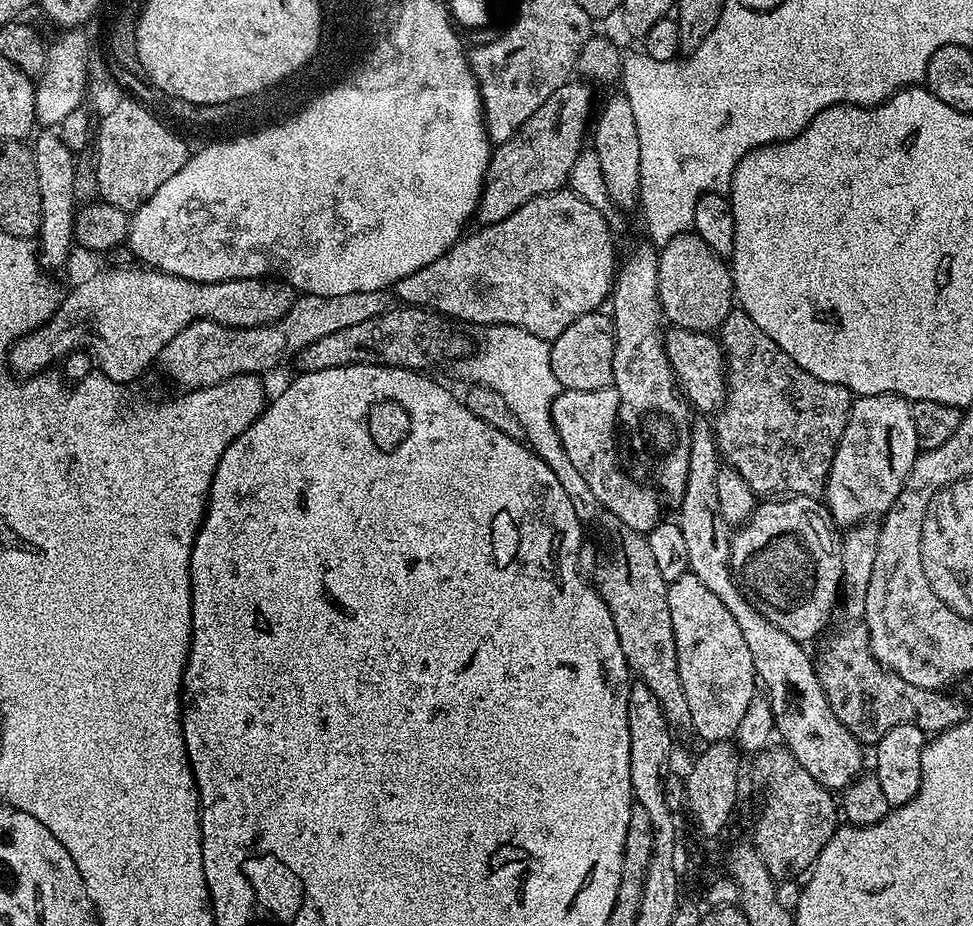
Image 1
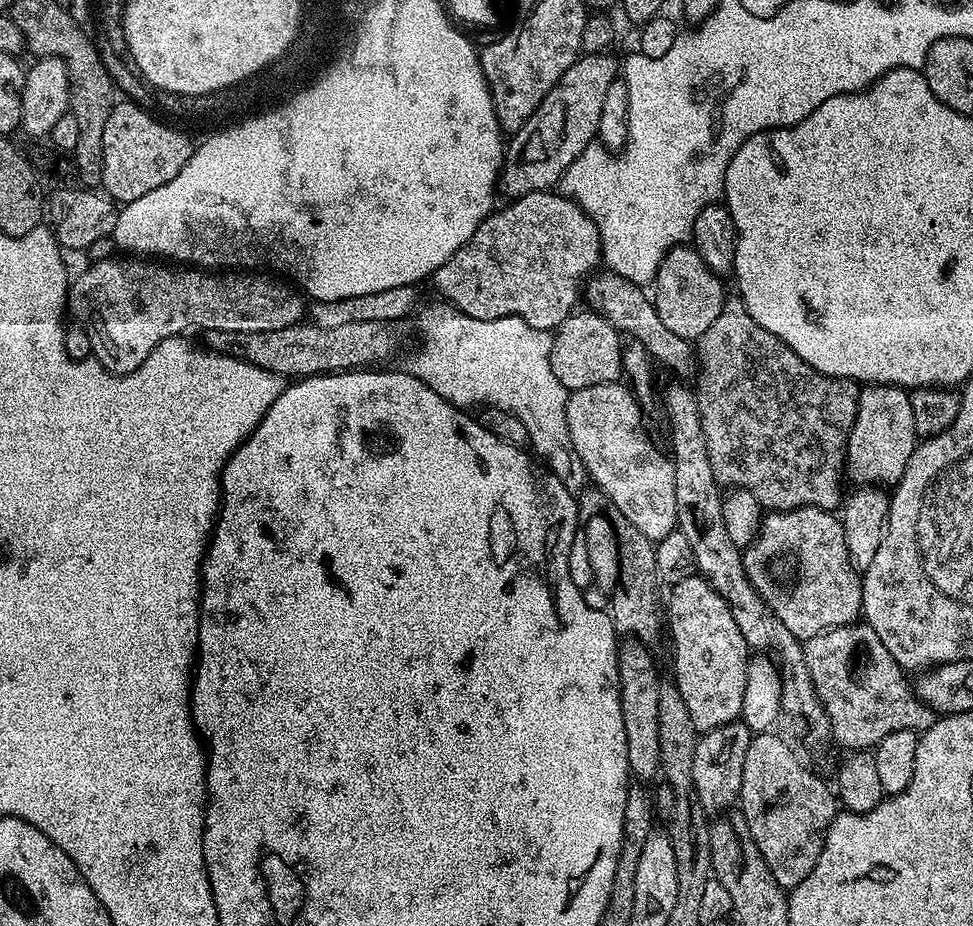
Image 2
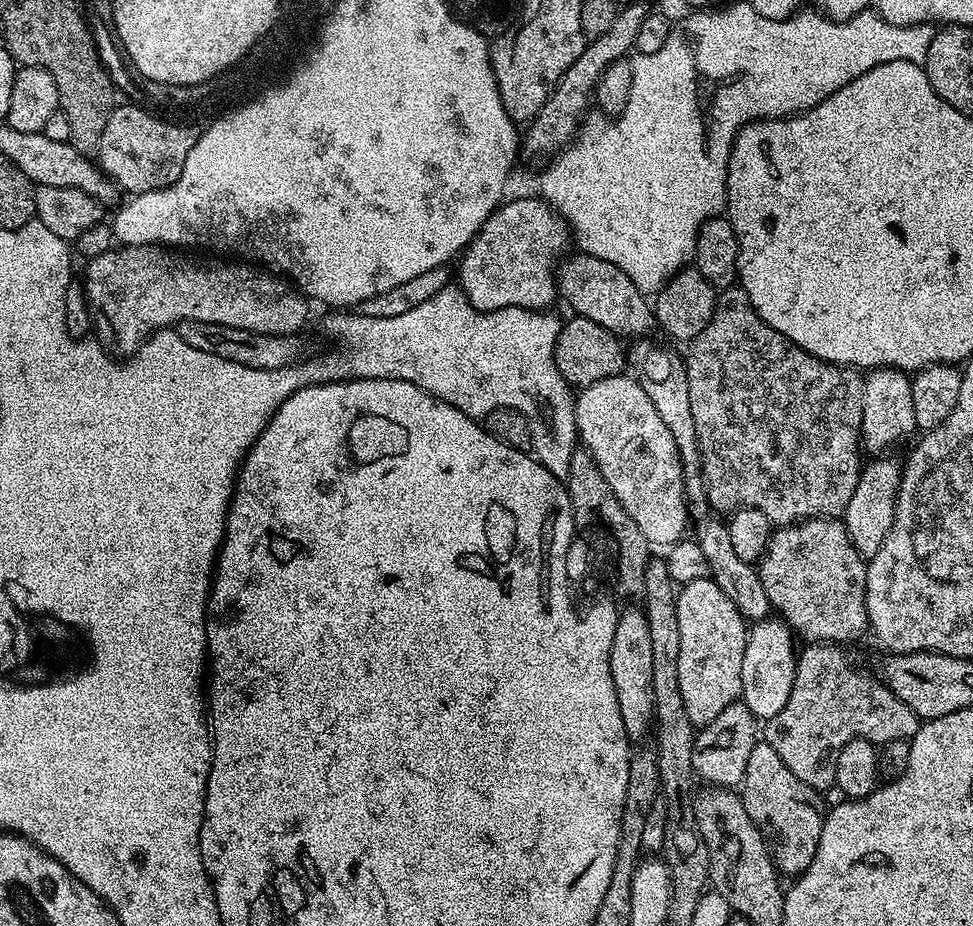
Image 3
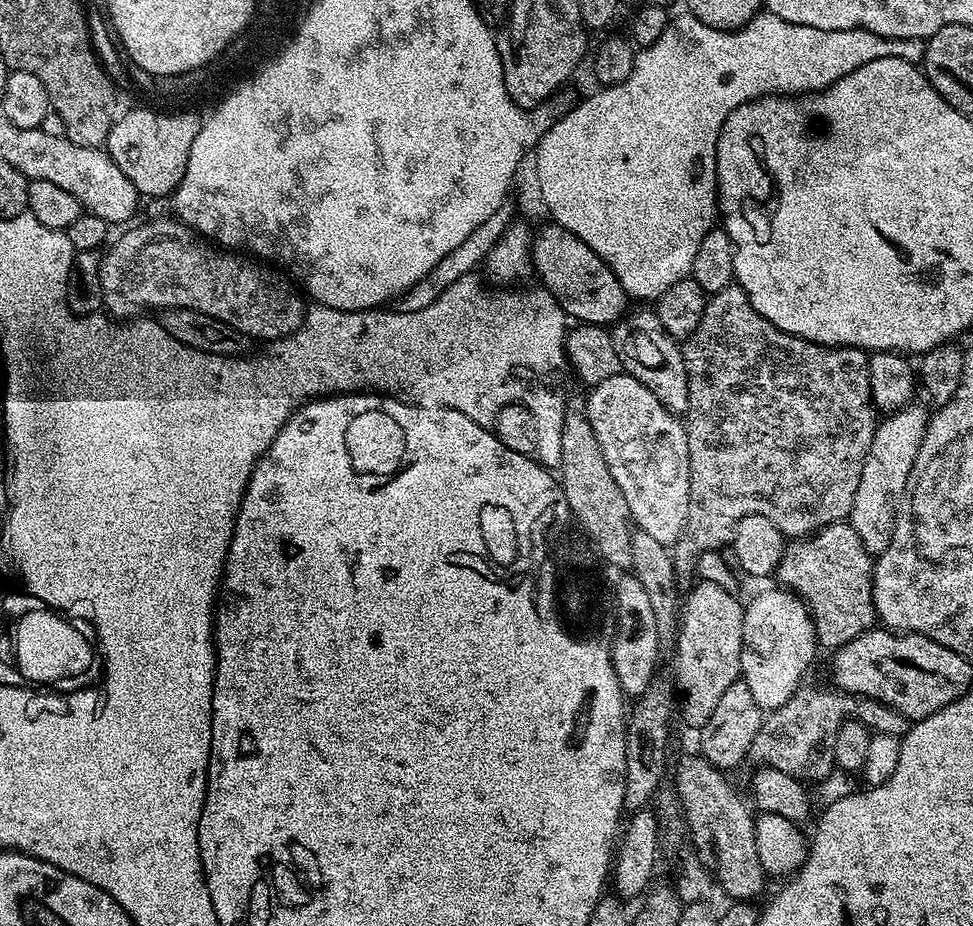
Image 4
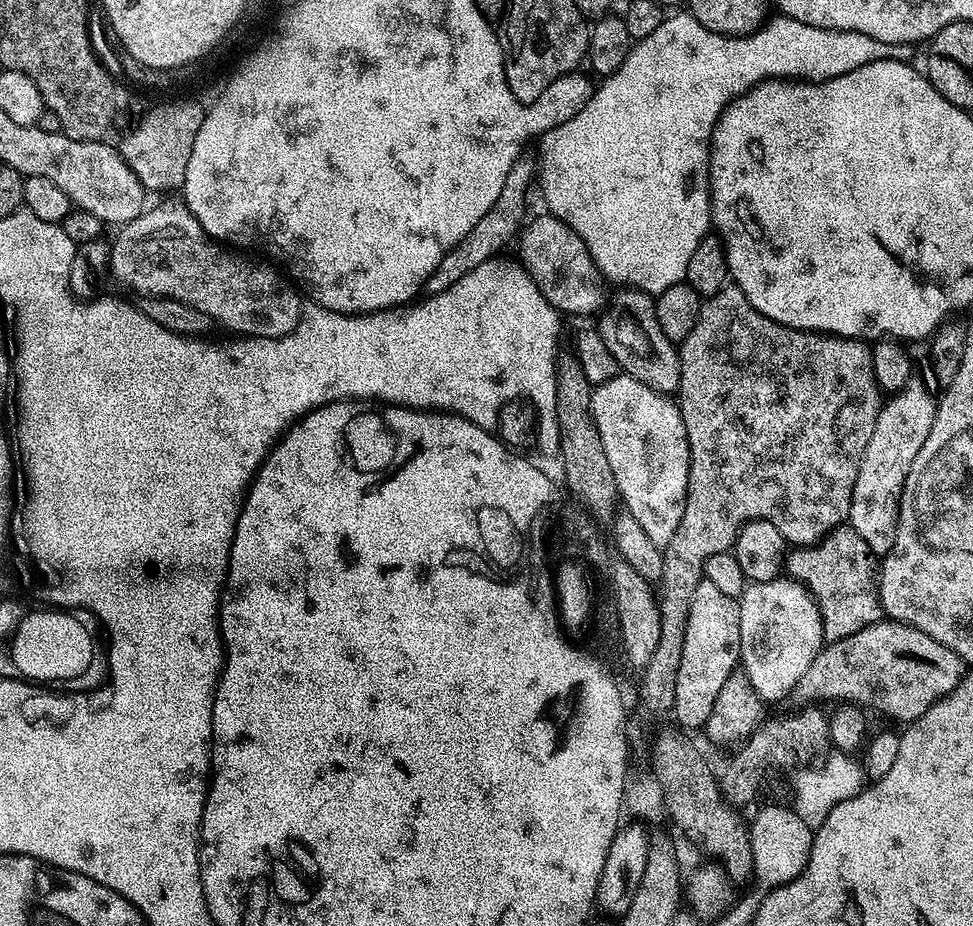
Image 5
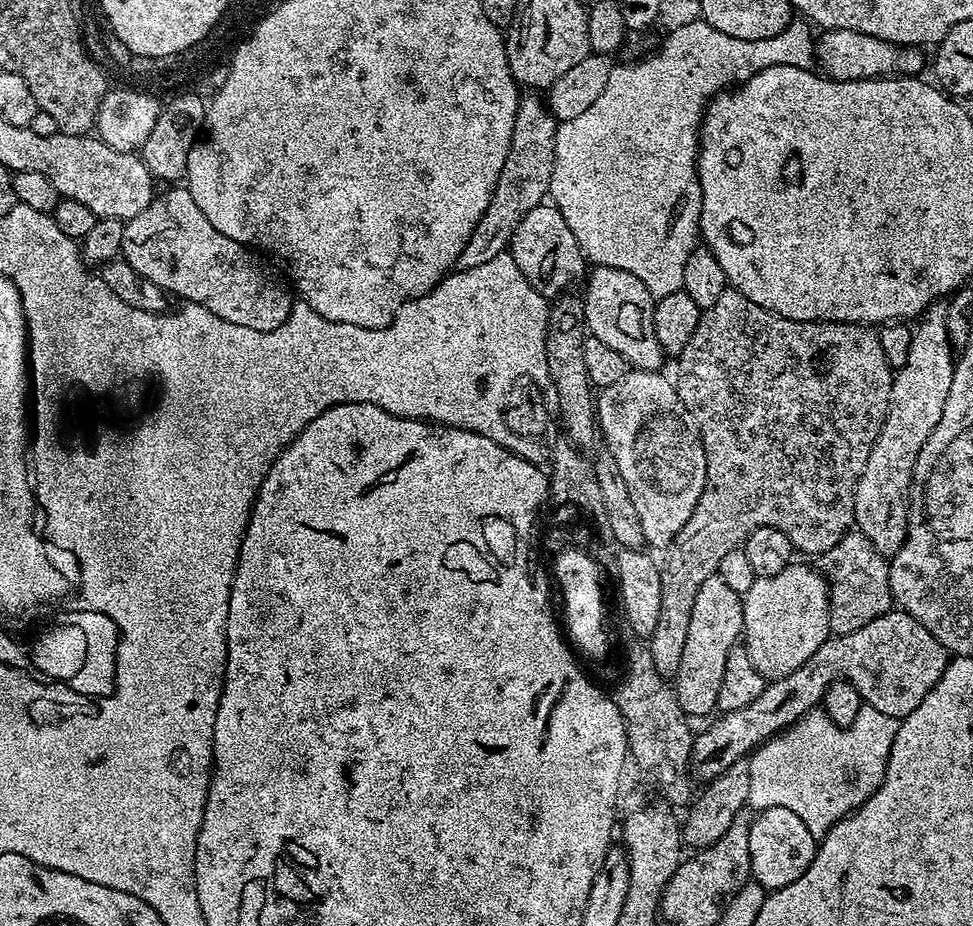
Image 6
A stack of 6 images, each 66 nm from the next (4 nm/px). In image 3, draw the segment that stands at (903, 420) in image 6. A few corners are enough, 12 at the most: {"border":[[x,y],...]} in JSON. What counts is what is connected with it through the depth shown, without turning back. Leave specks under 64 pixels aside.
{"border":[[902,464],[863,465],[842,517],[858,554],[878,554],[891,530]]}

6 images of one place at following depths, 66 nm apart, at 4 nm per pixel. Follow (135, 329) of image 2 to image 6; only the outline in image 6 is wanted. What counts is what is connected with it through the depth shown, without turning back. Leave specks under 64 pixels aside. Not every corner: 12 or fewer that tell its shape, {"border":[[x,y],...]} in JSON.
{"border":[[187,187],[125,223],[141,280],[278,330],[293,293]]}

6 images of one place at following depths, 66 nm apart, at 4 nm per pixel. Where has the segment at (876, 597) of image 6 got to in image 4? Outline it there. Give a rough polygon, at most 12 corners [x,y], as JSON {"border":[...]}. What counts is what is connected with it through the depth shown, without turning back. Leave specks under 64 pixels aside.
{"border":[[851,523],[785,543],[775,579],[835,650],[877,623]]}

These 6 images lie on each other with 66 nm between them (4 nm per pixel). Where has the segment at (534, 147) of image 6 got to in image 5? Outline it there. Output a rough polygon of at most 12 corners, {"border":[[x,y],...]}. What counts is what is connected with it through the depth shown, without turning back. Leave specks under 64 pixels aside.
{"border":[[514,162],[498,202],[444,256],[435,294],[497,259],[529,215],[537,165]]}

